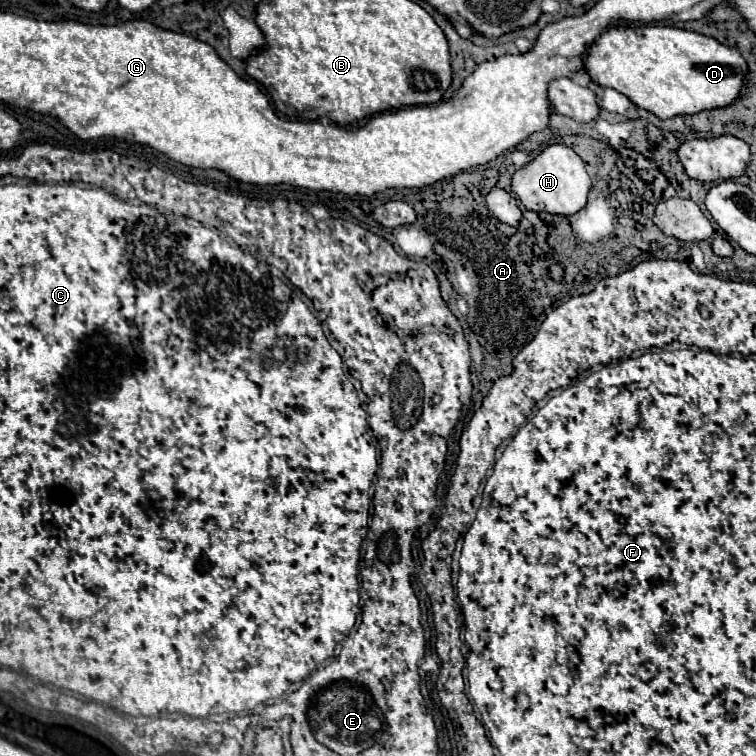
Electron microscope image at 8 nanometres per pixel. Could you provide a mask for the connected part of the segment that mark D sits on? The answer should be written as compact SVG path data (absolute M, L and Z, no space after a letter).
M612 26L604 30L590 46L584 58L584 72L600 86L608 86L626 94L636 106L666 120L678 114L696 114L700 110L712 110L718 106L730 106L738 94L742 80L748 72L744 58L714 38L698 32L672 28L672 26Z

